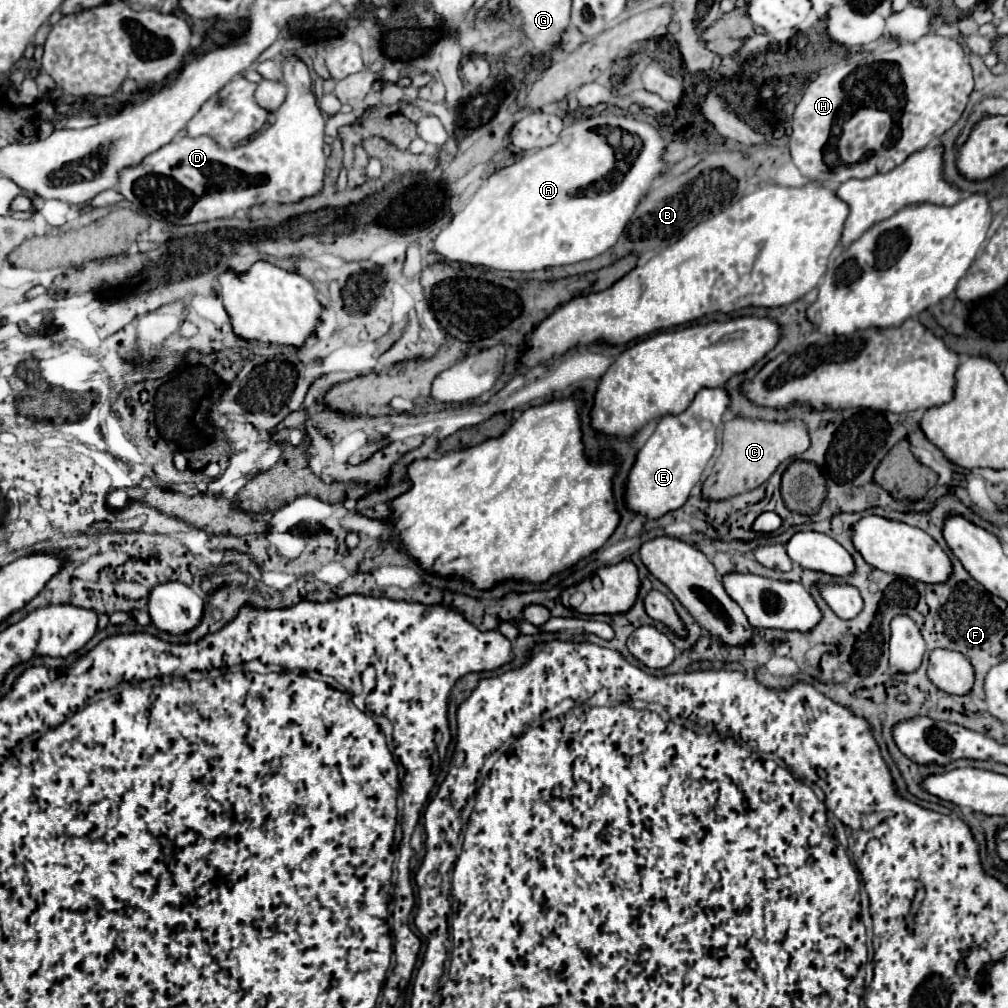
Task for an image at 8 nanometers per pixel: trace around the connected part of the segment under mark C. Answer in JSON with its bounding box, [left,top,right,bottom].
[702,419,810,501]

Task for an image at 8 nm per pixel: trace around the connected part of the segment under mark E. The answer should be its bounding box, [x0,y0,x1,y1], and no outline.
[624,389,728,519]

